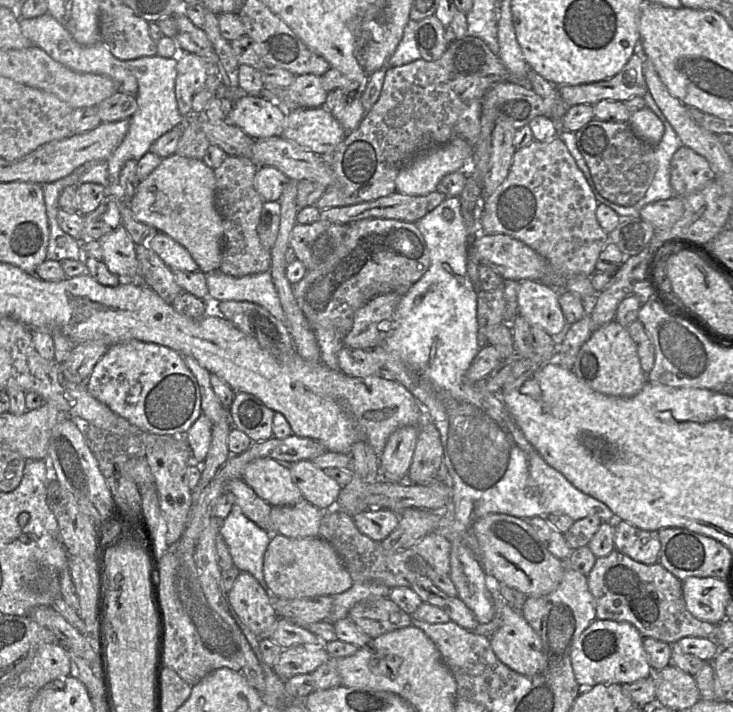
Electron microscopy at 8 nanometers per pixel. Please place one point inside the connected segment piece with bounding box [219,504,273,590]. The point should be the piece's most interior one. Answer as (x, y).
(247, 542)

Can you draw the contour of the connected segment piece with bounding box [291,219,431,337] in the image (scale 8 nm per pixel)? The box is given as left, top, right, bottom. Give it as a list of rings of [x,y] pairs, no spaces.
[[[364,219],[347,225],[347,231],[334,254],[292,285],[294,298],[311,330],[325,328],[346,335],[351,331],[354,315],[373,298],[393,292],[398,286],[412,286],[431,264],[429,250],[415,223],[391,219]]]

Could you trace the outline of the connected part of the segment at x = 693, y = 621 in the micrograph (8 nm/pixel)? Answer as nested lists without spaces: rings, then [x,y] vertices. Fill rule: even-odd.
[[[614,549],[609,555],[596,559],[593,568],[587,575],[587,581],[589,591],[596,602],[597,619],[631,623],[643,638],[651,637],[668,644],[674,644],[684,637],[708,638],[715,642],[716,625],[700,621],[692,616],[685,605],[682,581],[658,562],[646,565]]]

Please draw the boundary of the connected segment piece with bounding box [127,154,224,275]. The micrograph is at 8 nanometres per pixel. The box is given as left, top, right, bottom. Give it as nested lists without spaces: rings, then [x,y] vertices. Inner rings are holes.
[[[173,154],[162,159],[159,166],[137,186],[135,195],[128,202],[136,221],[147,224],[181,244],[204,273],[219,271],[224,243],[223,218],[215,202],[216,178],[214,171],[202,160]]]

